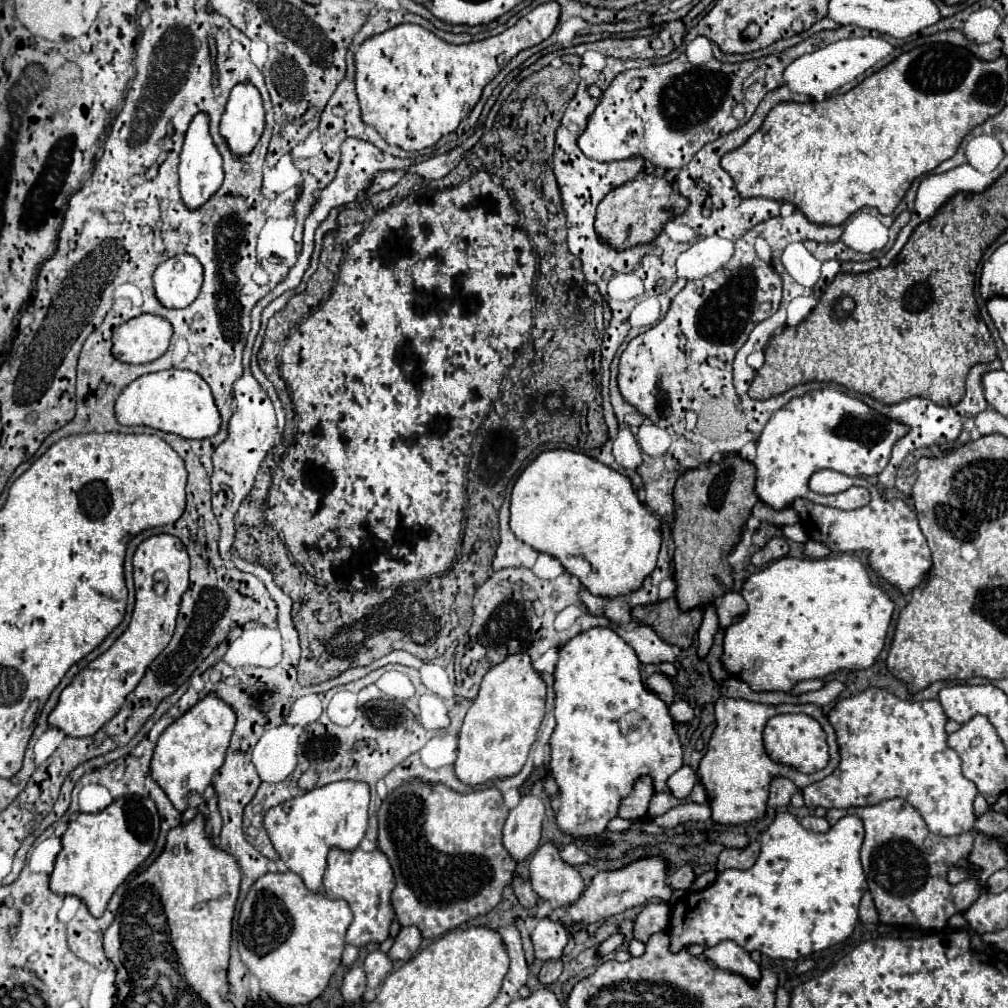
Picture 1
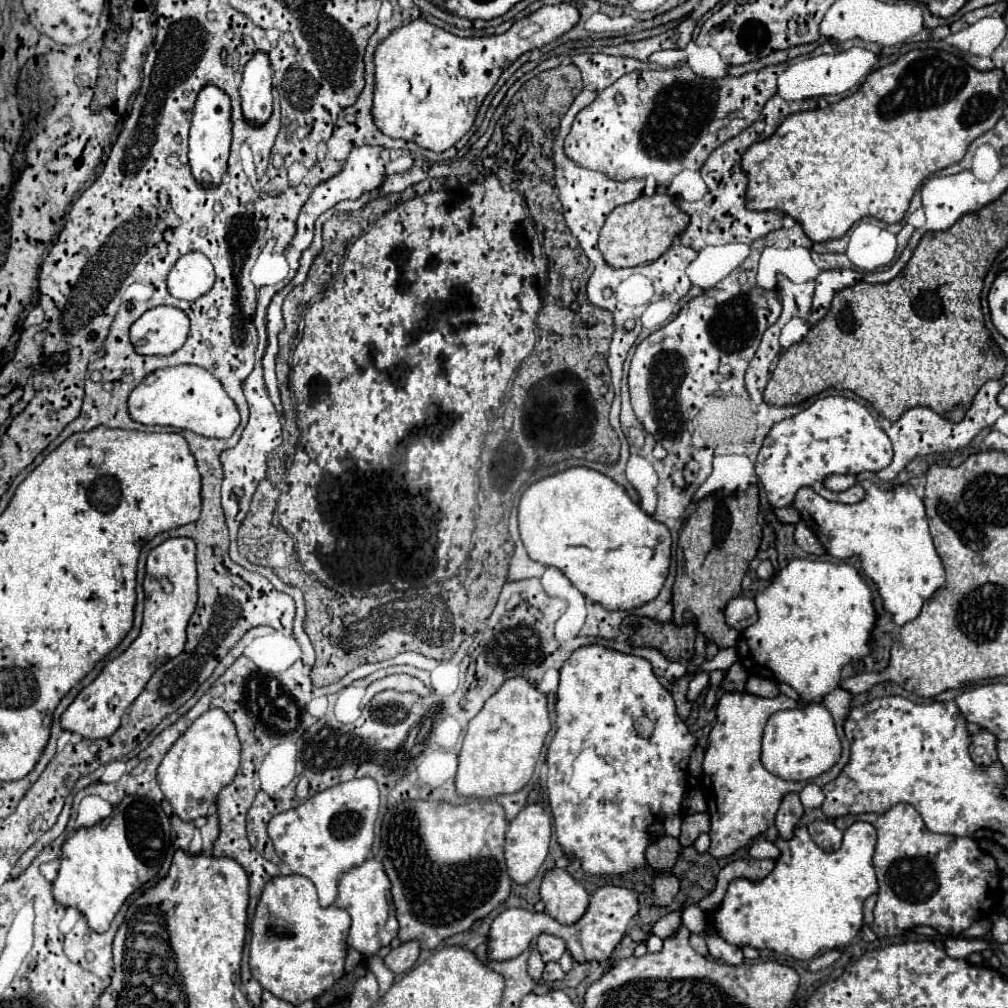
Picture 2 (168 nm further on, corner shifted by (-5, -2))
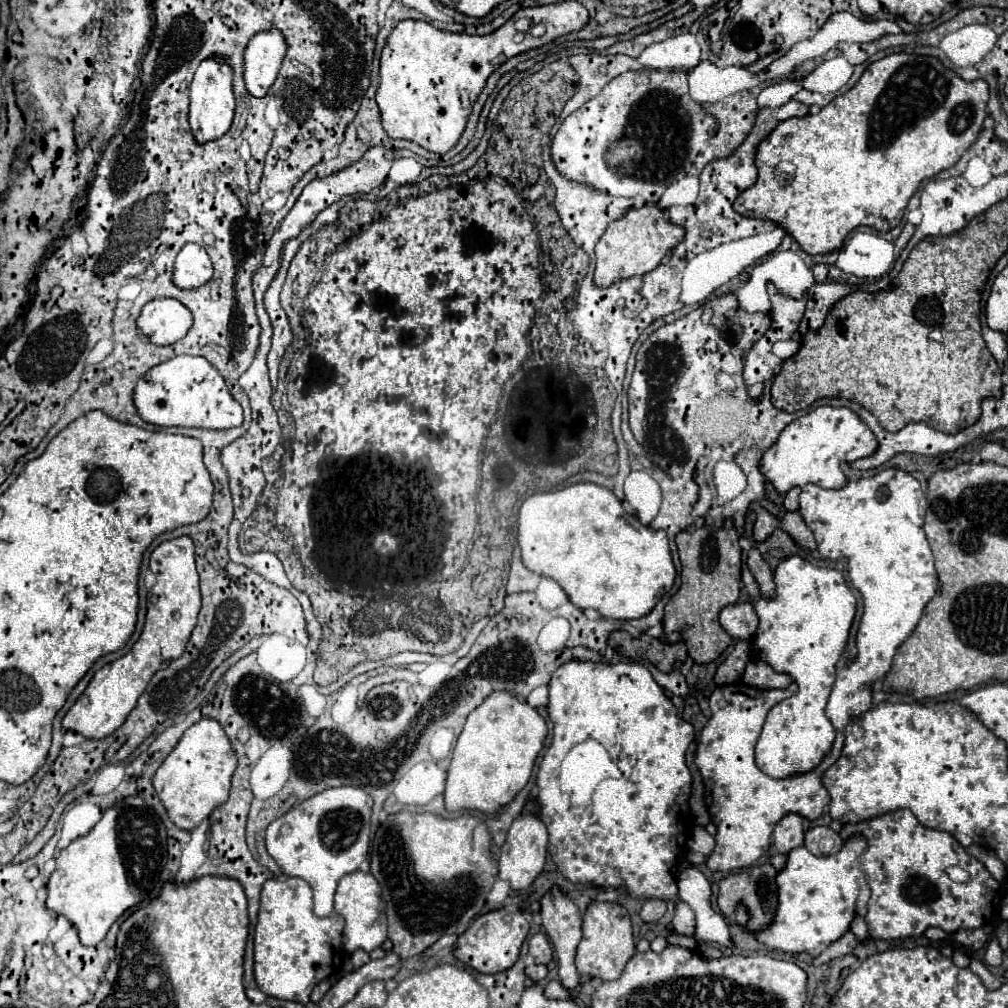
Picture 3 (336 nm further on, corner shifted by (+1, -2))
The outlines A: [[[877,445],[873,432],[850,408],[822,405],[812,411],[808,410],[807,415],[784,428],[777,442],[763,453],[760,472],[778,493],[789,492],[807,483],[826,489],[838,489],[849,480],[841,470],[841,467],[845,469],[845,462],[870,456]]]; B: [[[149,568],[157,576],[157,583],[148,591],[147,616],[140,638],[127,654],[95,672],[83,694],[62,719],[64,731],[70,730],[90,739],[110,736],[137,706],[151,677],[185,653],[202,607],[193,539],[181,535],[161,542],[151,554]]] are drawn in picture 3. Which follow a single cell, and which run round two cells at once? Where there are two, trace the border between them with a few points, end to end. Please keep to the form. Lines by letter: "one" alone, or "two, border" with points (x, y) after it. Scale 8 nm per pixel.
A: one
B: one

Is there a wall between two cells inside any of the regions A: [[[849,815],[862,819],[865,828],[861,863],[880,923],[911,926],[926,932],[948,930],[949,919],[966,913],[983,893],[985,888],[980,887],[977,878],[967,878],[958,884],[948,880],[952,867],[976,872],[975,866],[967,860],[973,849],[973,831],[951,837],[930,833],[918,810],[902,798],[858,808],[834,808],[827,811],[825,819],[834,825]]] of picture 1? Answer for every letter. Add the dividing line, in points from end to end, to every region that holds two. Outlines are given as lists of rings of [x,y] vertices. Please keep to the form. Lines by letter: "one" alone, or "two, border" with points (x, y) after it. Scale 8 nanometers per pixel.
A: one

